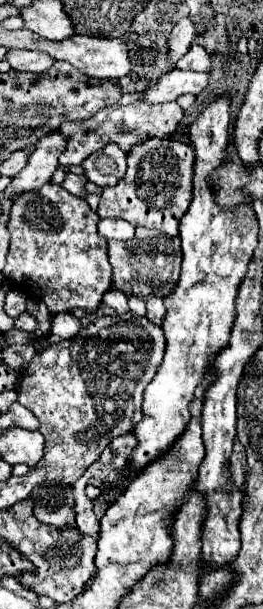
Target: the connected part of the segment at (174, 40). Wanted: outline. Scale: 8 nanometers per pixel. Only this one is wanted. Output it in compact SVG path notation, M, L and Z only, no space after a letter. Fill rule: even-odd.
M189 18L179 20L167 38L167 60L171 66L175 66L187 54L193 40L195 40L193 22Z

